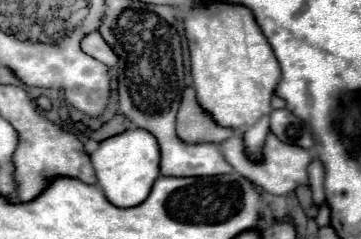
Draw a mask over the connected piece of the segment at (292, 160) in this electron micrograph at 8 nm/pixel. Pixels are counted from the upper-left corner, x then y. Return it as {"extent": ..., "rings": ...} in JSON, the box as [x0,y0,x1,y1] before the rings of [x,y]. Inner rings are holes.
{"extent":[224,133,314,195],"rings":[[[272,133],[266,137],[266,145],[264,145],[264,159],[262,163],[252,163],[246,155],[244,155],[244,143],[240,135],[234,135],[232,139],[228,139],[224,143],[224,157],[226,161],[248,181],[252,181],[254,185],[262,187],[264,191],[272,193],[272,195],[288,195],[292,193],[296,187],[300,185],[310,185],[308,181],[308,165],[314,159],[310,151],[298,147],[298,145],[286,145],[282,141],[278,141],[278,137],[274,137]]]}

